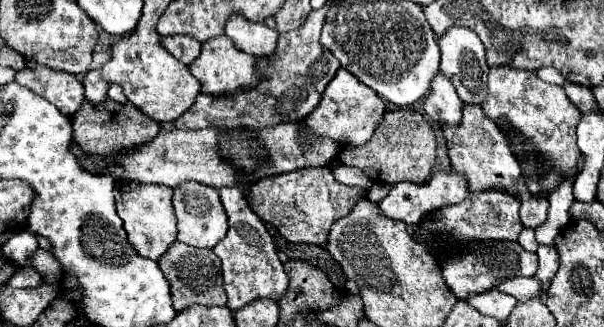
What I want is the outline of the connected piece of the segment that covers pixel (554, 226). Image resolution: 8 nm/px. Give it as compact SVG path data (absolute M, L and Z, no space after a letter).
M574 178L564 180L550 196L550 208L548 208L548 222L536 228L536 240L554 240L556 234L570 222L570 206L574 204L572 194Z

